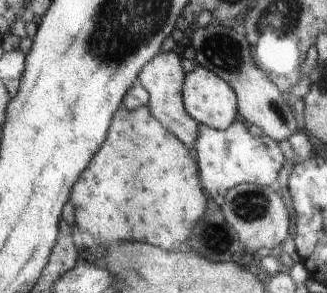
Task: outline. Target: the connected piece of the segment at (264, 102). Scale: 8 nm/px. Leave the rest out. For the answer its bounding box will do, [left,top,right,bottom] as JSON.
[193,21,300,143]

